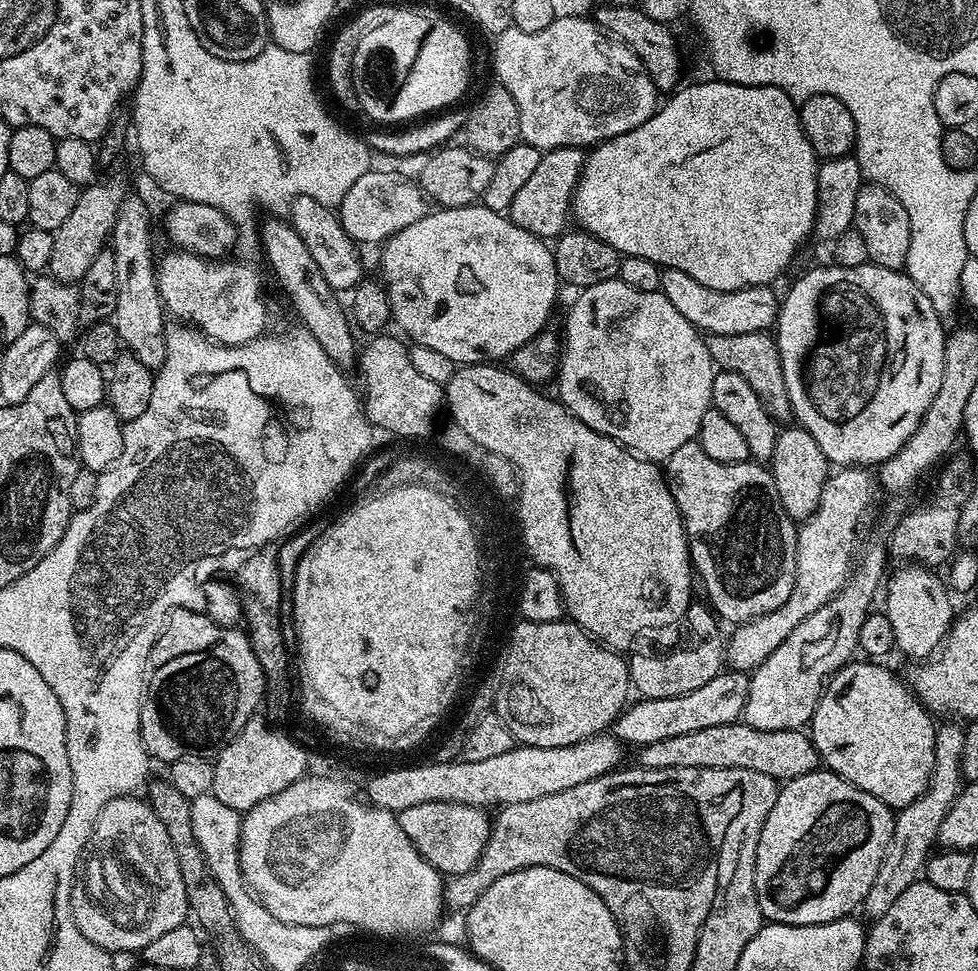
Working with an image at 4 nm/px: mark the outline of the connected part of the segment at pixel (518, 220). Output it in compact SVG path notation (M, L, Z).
M550 148L541 155L533 176L518 190L514 202L510 202L506 213L522 230L539 236L548 242L565 231L564 223L570 220L574 208L576 184L584 170L586 152L583 148Z

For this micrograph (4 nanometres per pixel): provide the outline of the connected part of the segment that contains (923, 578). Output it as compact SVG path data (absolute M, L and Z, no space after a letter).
M914 563L901 568L904 569L887 577L882 611L888 615L894 626L896 648L908 656L914 656L915 661L924 662L935 657L938 649L947 641L954 619L954 596L947 583L941 577L940 580L936 577L937 573L933 569Z

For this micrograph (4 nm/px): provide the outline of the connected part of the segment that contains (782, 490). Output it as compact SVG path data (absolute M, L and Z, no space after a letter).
M784 426L777 431L770 471L786 514L791 520L803 522L812 517L814 510L818 510L824 483L830 475L830 465L818 442L814 442L814 434L799 426L788 427L792 426Z

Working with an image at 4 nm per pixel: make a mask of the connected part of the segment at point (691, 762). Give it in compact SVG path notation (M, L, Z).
M737 722L734 724L723 724L722 726L702 726L702 730L690 730L690 734L677 734L674 738L662 738L658 742L650 742L639 749L639 767L650 770L674 770L675 768L709 768L710 770L758 770L758 774L766 774L778 782L787 782L794 778L802 778L802 774L810 774L821 767L822 761L818 750L814 746L811 735L804 730L754 730L749 724Z

